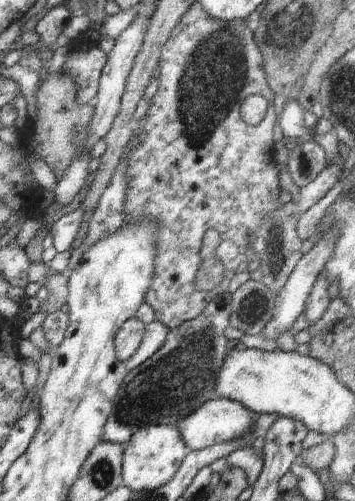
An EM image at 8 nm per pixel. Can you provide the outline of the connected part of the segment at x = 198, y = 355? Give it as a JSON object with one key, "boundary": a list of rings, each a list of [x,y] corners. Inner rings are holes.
{"boundary":[[[222,292],[212,298],[201,314],[169,331],[164,345],[152,357],[127,372],[105,423],[102,432],[104,441],[123,445],[142,426],[175,426],[205,401],[220,398],[215,392],[215,381],[227,351],[233,345],[223,334],[224,329],[230,326],[232,294]]]}

